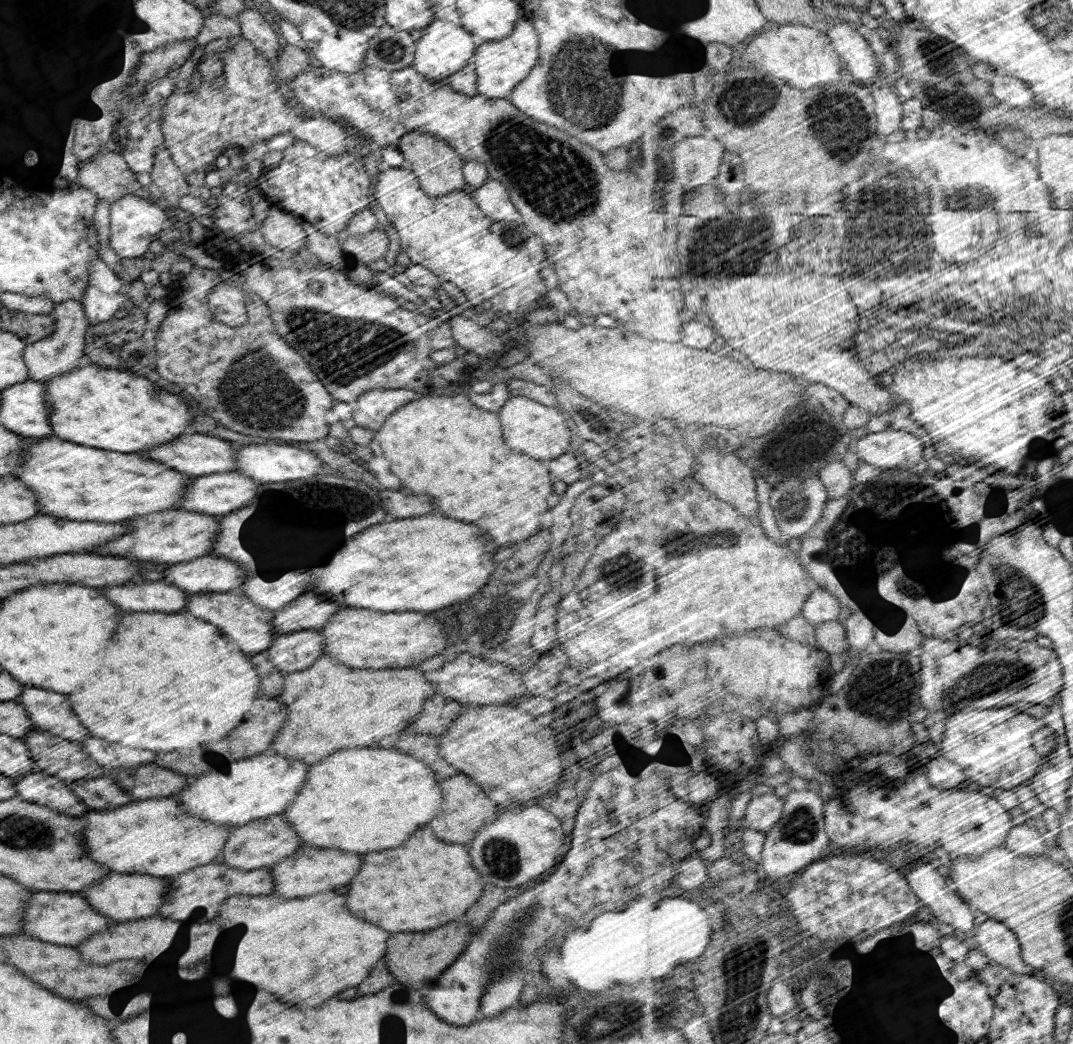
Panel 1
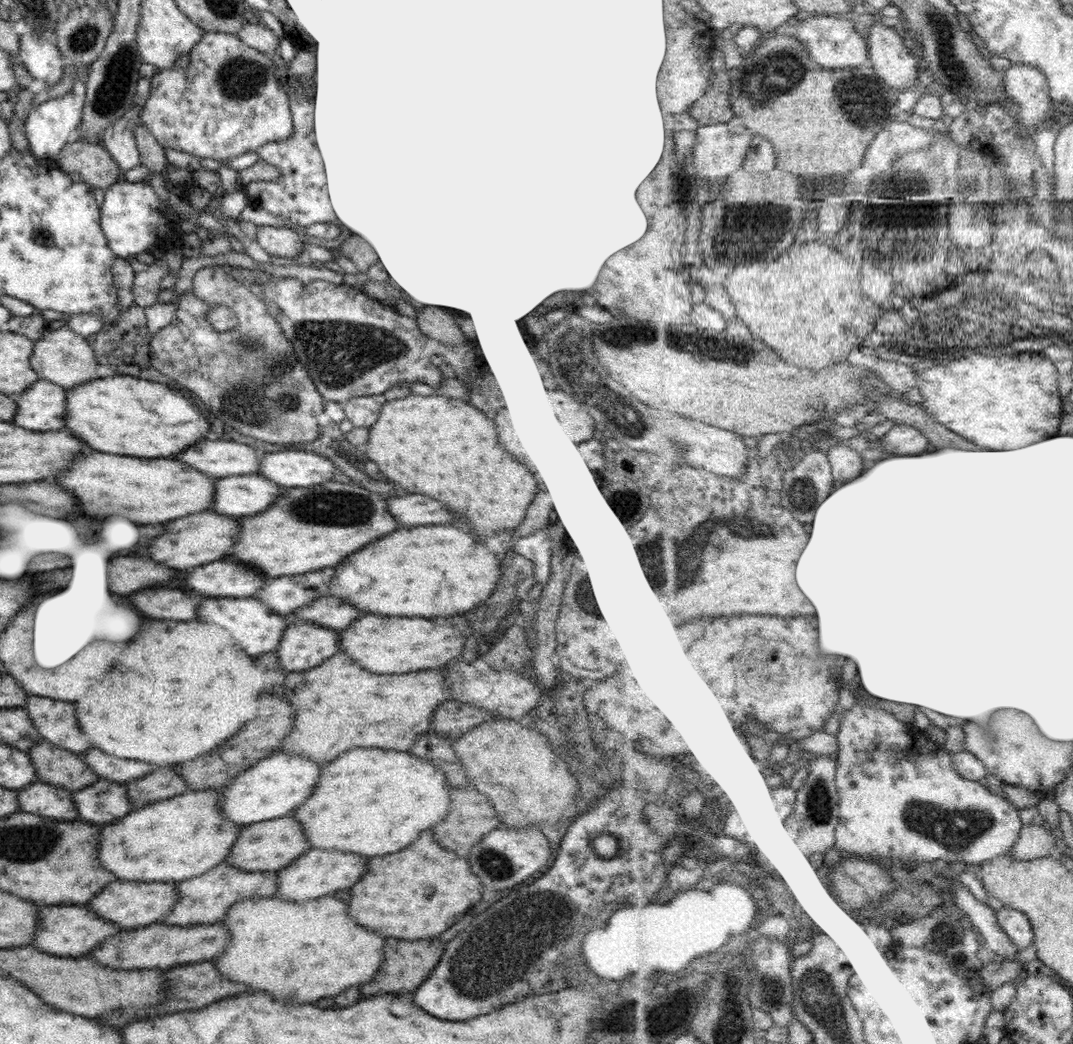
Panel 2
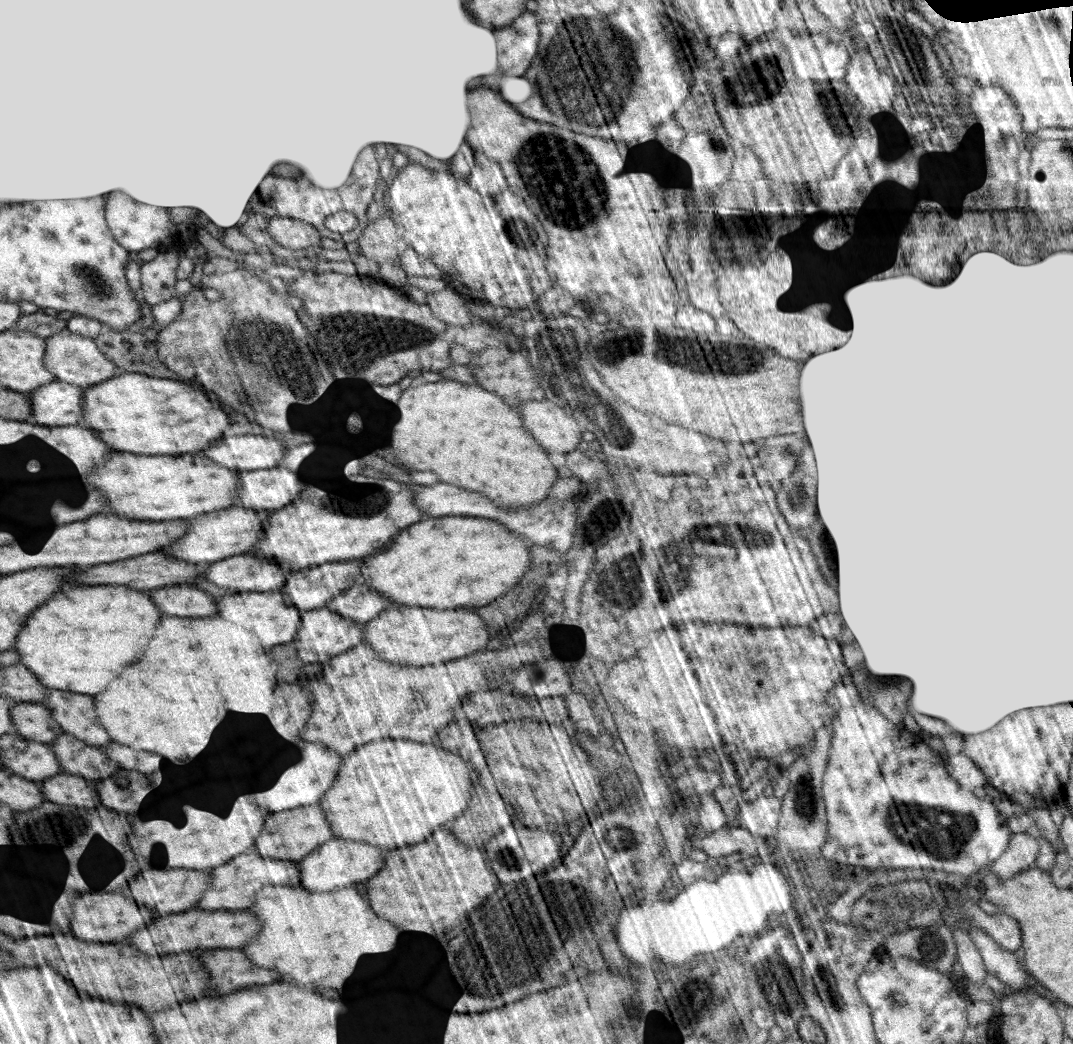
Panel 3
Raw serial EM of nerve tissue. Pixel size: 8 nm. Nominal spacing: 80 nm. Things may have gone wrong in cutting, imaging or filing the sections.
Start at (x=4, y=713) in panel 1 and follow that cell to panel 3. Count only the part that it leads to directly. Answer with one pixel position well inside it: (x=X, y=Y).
(x=32, y=720)

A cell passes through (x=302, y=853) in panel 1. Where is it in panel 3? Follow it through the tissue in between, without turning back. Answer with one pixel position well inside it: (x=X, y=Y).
(x=336, y=863)

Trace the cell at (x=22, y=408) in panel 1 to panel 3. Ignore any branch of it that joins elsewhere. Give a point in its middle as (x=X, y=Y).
(x=60, y=404)

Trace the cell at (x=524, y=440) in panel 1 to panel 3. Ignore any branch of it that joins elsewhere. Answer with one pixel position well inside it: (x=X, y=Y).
(x=551, y=427)

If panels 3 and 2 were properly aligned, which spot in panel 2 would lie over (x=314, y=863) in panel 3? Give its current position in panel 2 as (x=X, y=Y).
(x=301, y=871)

